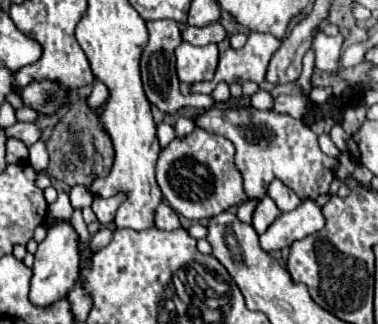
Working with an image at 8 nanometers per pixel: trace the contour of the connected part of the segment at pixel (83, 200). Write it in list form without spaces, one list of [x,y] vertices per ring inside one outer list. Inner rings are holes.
[[[76,185],[72,191],[70,191],[70,203],[74,209],[84,209],[84,207],[90,207],[92,205],[92,195],[90,191],[86,191],[84,185]]]

